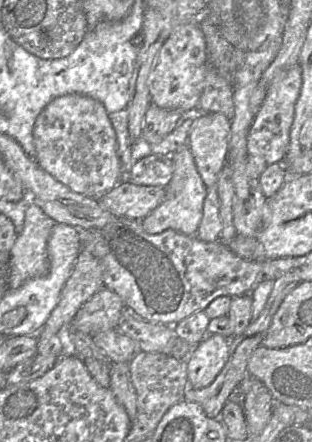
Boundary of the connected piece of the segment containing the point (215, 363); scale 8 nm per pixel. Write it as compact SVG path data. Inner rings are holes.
M221 334L206 335L186 358L188 386L210 385L224 367L229 352L229 339Z

